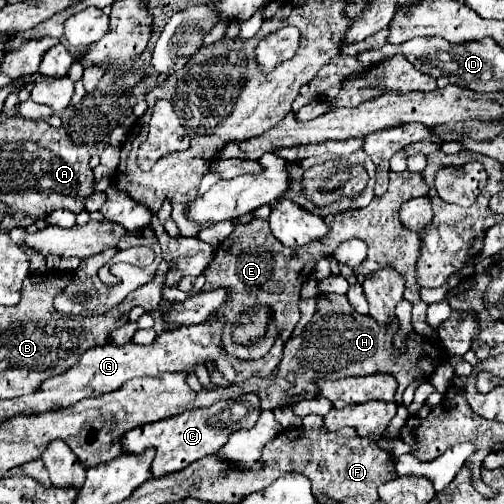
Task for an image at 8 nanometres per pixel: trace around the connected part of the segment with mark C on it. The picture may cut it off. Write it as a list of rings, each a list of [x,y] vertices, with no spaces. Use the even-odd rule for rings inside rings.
[[[241,394],[233,400],[221,400],[209,408],[187,410],[187,414],[179,414],[177,418],[165,418],[163,422],[151,422],[147,426],[139,426],[129,430],[123,436],[123,450],[129,454],[141,454],[145,448],[155,446],[157,454],[151,464],[153,476],[165,476],[169,472],[183,470],[187,464],[217,454],[219,448],[227,442],[231,432],[253,428],[261,414],[261,400],[257,394]]]

